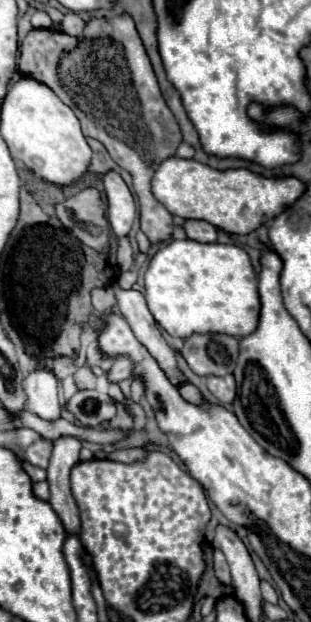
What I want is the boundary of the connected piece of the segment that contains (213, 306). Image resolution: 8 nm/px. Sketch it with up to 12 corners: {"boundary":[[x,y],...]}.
{"boundary":[[162,243],[144,285],[174,337],[256,327],[256,273],[236,245]]}

